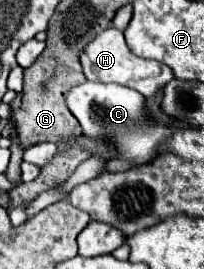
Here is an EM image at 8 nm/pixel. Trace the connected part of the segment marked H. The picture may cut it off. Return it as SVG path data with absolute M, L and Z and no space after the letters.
M110 27L100 31L88 45L86 49L80 53L80 63L82 63L82 73L88 81L100 81L100 83L118 83L124 87L130 87L138 93L142 93L144 97L152 97L156 95L156 91L160 87L164 87L172 77L172 71L168 69L168 65L160 63L160 61L152 61L152 59L142 59L136 57L126 41L122 31Z

